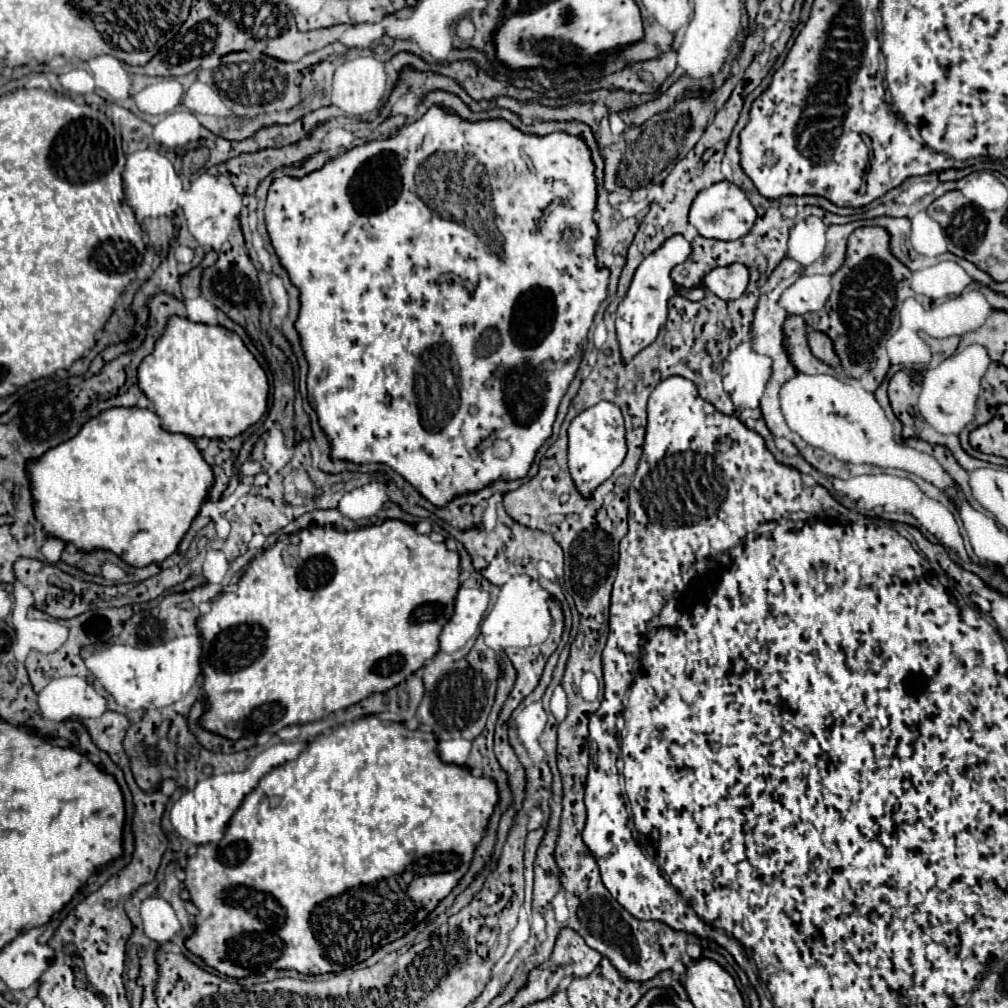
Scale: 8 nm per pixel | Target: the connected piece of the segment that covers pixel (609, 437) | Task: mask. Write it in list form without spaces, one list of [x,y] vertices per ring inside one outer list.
[[[600,401],[582,411],[570,423],[568,439],[568,467],[572,481],[582,497],[592,497],[594,489],[598,489],[626,457],[626,429],[620,409],[610,401]]]

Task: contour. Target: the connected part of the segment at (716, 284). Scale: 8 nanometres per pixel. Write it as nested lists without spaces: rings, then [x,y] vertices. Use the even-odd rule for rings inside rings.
[[[732,263],[728,267],[712,269],[706,275],[704,285],[714,295],[718,295],[720,299],[732,301],[732,299],[738,299],[746,291],[748,277],[750,277],[750,273],[748,273],[748,269],[742,263]]]

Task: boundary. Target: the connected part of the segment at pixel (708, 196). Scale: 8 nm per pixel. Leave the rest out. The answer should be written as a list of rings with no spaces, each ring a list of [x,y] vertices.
[[[720,181],[698,193],[698,197],[694,199],[694,203],[690,207],[688,221],[698,229],[698,233],[702,237],[732,241],[732,239],[740,239],[746,233],[750,233],[750,229],[756,221],[756,209],[746,199],[746,195],[740,187],[736,187],[730,181]]]

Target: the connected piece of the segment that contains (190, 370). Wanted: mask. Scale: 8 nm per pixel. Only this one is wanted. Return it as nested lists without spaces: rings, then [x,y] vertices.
[[[176,315],[166,323],[166,329],[156,339],[152,353],[146,355],[138,365],[138,387],[150,399],[162,429],[188,437],[236,437],[254,425],[264,415],[268,405],[266,373],[234,331],[228,331],[220,325],[192,323],[186,317]]]

